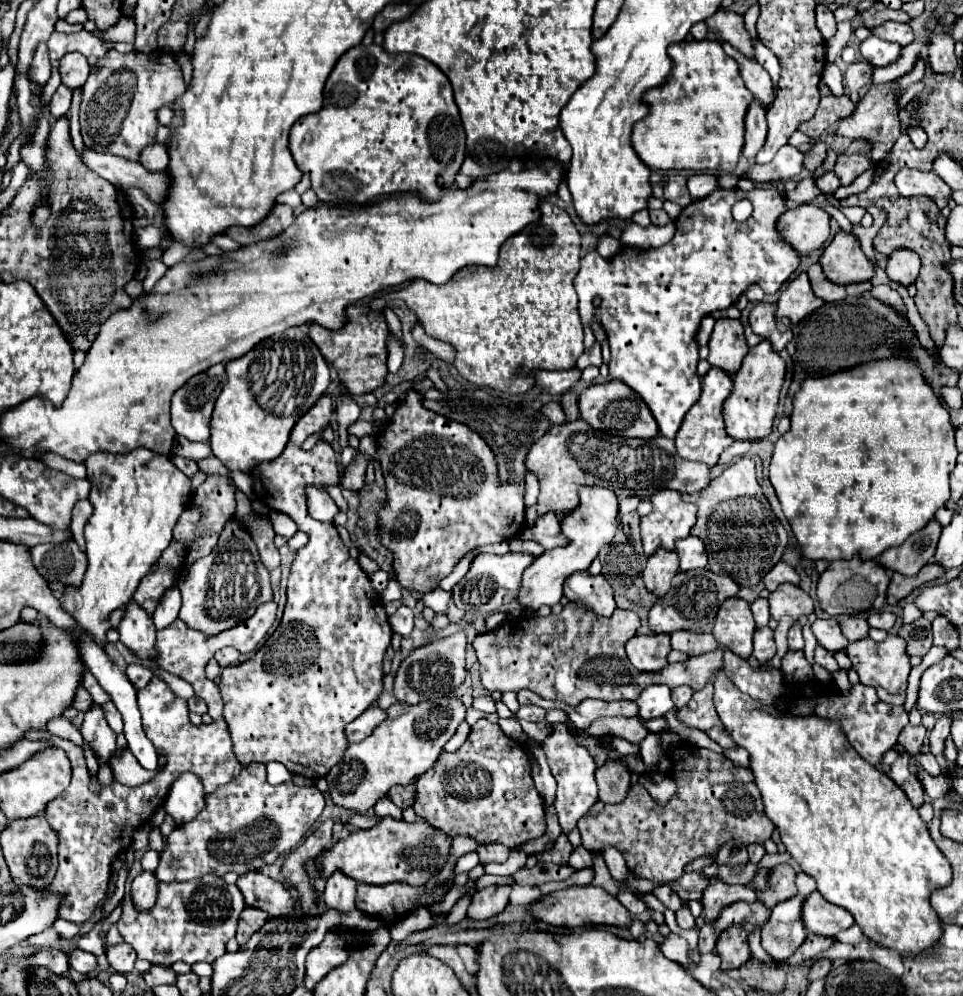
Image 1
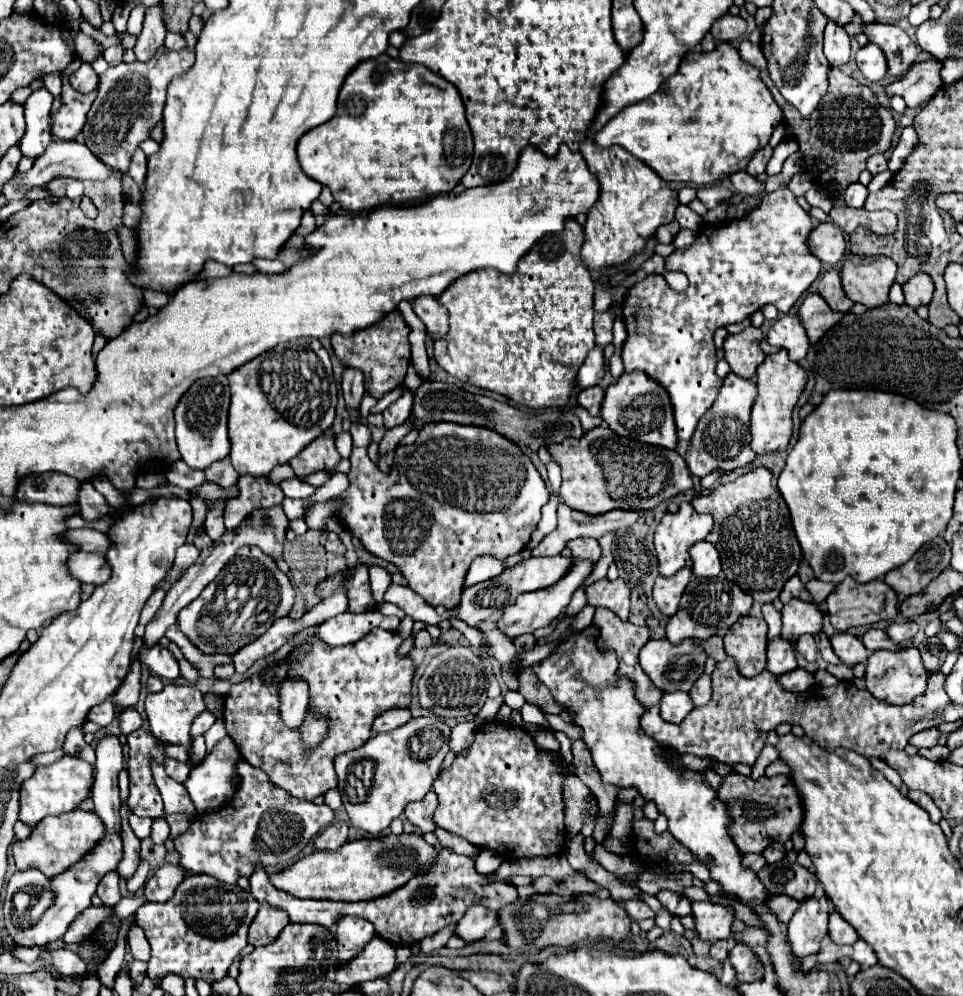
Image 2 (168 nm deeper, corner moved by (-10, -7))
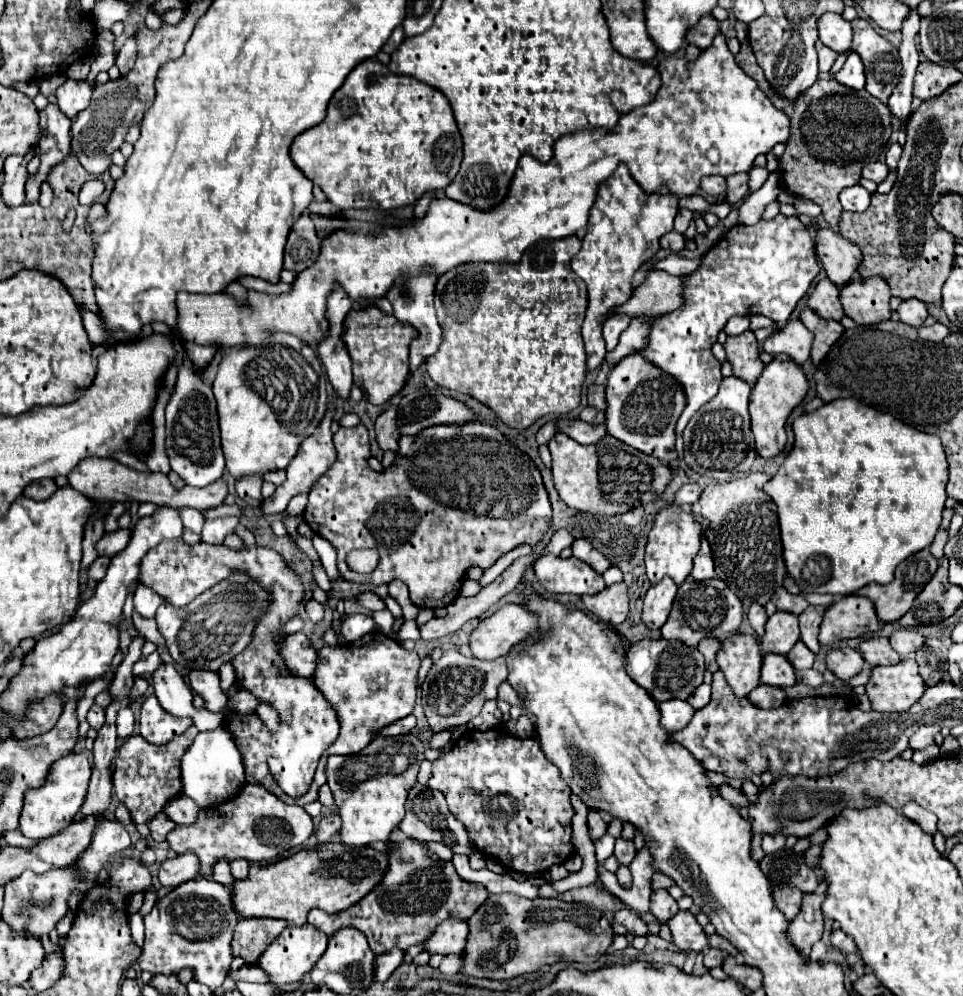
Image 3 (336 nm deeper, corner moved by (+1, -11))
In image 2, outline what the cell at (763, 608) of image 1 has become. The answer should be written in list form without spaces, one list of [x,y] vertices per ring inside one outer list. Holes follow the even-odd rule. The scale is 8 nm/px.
[[[763,604],[763,620],[769,626],[769,638],[775,638],[781,634],[781,614],[773,608],[773,604]]]

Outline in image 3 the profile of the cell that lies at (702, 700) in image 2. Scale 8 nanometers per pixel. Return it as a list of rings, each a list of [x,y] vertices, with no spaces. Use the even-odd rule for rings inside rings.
[[[702,684],[702,686],[698,686],[698,688],[696,688],[694,696],[690,696],[690,700],[688,700],[688,702],[690,702],[696,710],[700,710],[700,708],[704,708],[704,706],[710,702],[710,694],[712,694],[710,684]]]

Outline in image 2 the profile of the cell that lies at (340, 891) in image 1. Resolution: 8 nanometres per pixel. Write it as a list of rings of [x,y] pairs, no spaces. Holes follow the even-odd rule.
[[[343,916],[337,922],[337,962],[347,962],[361,952],[361,948],[375,936],[373,924],[357,916]]]

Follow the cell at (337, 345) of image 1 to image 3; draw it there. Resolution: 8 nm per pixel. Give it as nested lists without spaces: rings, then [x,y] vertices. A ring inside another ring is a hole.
[[[376,306],[366,308],[352,308],[346,316],[346,330],[344,330],[344,342],[352,358],[352,373],[354,383],[361,387],[372,404],[386,404],[392,396],[396,396],[410,378],[408,368],[408,350],[410,342],[418,336],[418,332],[404,324],[402,320],[396,320],[392,314],[384,314]]]

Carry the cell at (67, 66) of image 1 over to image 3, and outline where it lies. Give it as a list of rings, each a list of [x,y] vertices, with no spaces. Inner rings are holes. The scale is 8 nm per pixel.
[[[66,80],[58,90],[58,106],[60,110],[70,118],[76,120],[76,116],[90,106],[90,96],[92,96],[92,86],[88,82],[76,82],[76,80]]]

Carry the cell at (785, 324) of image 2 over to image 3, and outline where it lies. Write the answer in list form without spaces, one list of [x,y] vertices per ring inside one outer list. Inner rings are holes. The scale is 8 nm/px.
[[[790,320],[764,342],[764,350],[768,354],[788,354],[796,364],[804,364],[810,358],[812,340],[814,334],[800,320]]]

